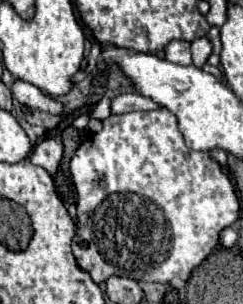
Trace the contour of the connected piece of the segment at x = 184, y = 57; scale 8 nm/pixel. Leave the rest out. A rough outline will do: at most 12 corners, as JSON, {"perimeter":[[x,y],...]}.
{"perimeter":[[171,41],[165,59],[179,65],[191,65],[187,41]]}

